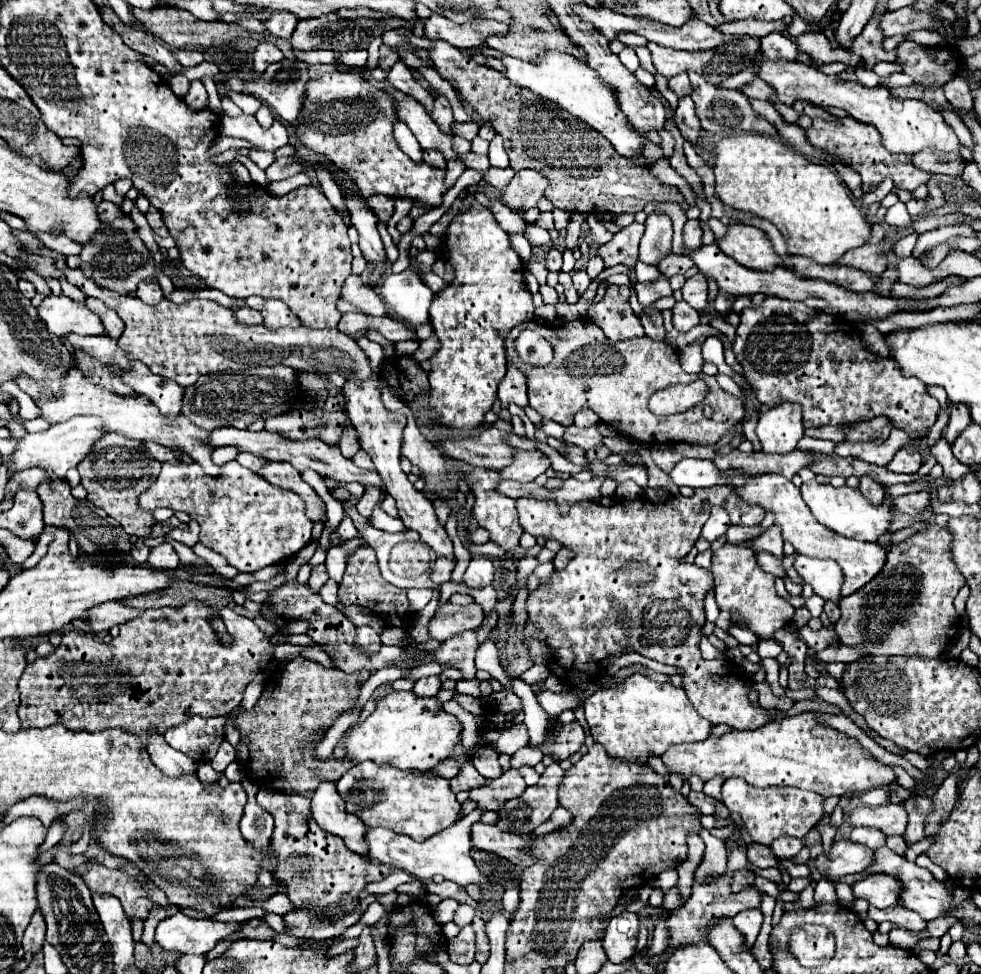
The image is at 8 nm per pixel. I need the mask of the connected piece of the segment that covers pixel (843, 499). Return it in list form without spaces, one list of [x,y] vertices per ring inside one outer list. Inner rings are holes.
[[[810,480],[802,484],[802,496],[816,520],[820,520],[824,526],[832,528],[836,534],[846,538],[876,542],[884,532],[890,530],[890,524],[894,520],[894,504],[890,502],[890,498],[884,498],[882,504],[872,504],[868,498],[862,496],[858,488],[834,488],[832,484],[818,484],[816,480]]]

